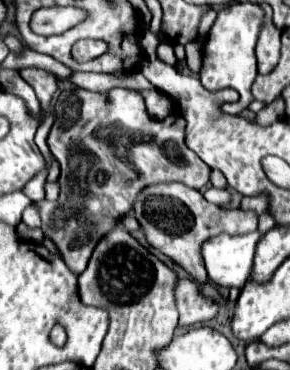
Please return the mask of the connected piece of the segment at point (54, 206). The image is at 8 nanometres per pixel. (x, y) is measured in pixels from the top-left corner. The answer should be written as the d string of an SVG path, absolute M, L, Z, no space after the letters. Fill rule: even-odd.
M72 88L60 92L54 108L56 120L48 136L48 146L60 164L60 196L56 202L38 202L36 208L44 222L42 232L58 244L62 260L74 274L84 272L96 244L132 212L134 200L144 188L162 182L180 182L200 190L210 180L210 168L202 164L202 160L198 160L198 156L194 156L194 152L190 152L184 144L186 122L182 116L178 116L178 112L166 116L164 120L148 116L144 100L136 90L112 88L108 92L90 92Z

